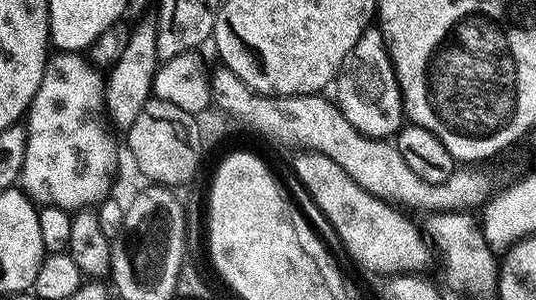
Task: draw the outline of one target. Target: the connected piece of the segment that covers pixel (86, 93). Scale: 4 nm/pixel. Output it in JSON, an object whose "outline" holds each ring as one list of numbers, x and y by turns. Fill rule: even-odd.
{"outline":[[57,52,46,62,39,92,23,122,25,155,19,186,34,203,76,212,110,197,118,173,119,144,107,117,106,83,102,71,84,53]]}

